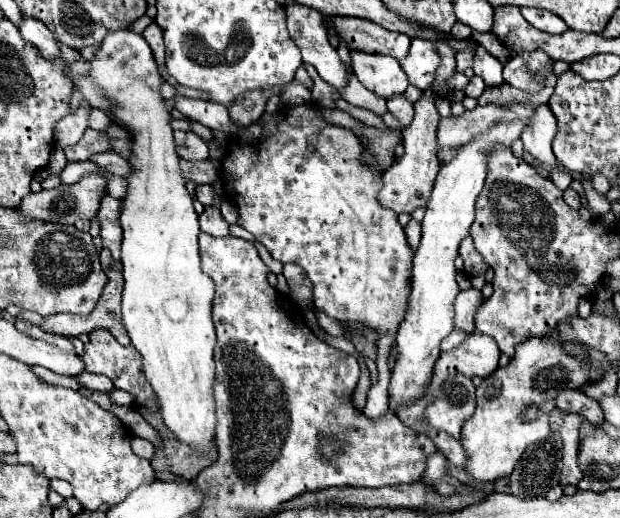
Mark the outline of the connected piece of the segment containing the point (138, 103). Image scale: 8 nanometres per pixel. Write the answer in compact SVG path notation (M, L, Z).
M118 31L114 35L108 35L100 47L96 49L94 59L90 61L92 69L90 69L90 77L94 79L94 83L98 83L102 87L102 91L108 95L108 99L114 99L114 107L118 107L118 111L114 113L114 121L122 123L132 135L134 135L134 155L130 157L130 163L134 163L134 167L138 167L138 171L134 171L134 175L128 175L128 193L122 199L122 213L120 213L120 223L124 229L124 239L122 239L122 265L124 265L124 293L122 293L122 317L124 317L124 325L128 331L128 337L132 339L132 345L140 351L142 355L142 363L144 363L144 375L148 379L148 383L152 385L152 389L156 391L158 399L160 399L160 413L162 419L166 423L166 427L176 435L178 441L194 447L198 451L198 455L210 455L212 447L214 447L214 437L216 437L216 399L214 399L214 381L216 381L216 365L214 365L214 345L216 345L216 329L214 329L214 321L212 321L212 301L214 301L214 281L200 269L200 255L198 255L198 215L192 207L192 197L186 191L186 183L180 175L180 167L178 167L178 155L174 151L174 139L172 139L172 127L170 127L170 115L166 115L166 105L164 99L160 95L160 73L154 61L154 55L148 47L148 43L144 41L142 35L136 35L132 31Z

